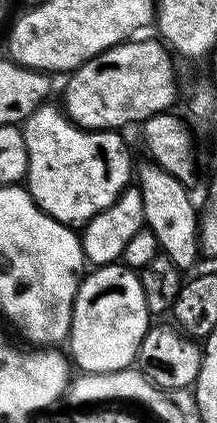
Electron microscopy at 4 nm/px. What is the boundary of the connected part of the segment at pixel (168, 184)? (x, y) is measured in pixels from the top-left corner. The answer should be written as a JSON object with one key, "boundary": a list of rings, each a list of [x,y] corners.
{"boundary":[[[149,165],[150,167],[137,168],[136,186],[142,194],[143,222],[156,237],[161,252],[167,255],[181,271],[187,271],[200,257],[200,244],[198,241],[198,228],[200,217],[194,209],[194,203],[190,200],[187,184],[180,182],[172,173],[168,173],[162,167]]]}

